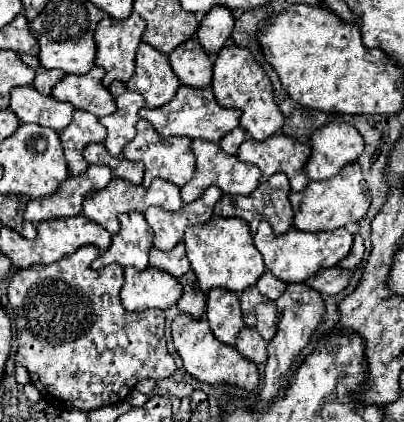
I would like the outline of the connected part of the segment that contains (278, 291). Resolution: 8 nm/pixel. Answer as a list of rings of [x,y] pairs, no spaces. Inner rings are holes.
[[[265,271],[265,273],[259,277],[259,281],[257,281],[257,289],[261,291],[261,295],[265,295],[265,297],[271,299],[271,301],[277,301],[277,299],[283,295],[285,287],[287,287],[287,283],[283,283],[281,279],[277,279],[277,277],[275,277],[273,273],[269,273],[269,271]]]

